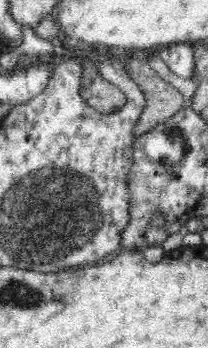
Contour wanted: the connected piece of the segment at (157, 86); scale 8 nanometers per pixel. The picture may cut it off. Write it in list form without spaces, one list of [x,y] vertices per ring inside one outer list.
[[[128,61],[128,72],[136,83],[144,88],[148,98],[148,105],[136,125],[137,137],[142,137],[159,123],[170,119],[187,104],[184,102],[182,93],[178,91],[178,87],[164,81],[152,67],[140,65],[138,61]]]

